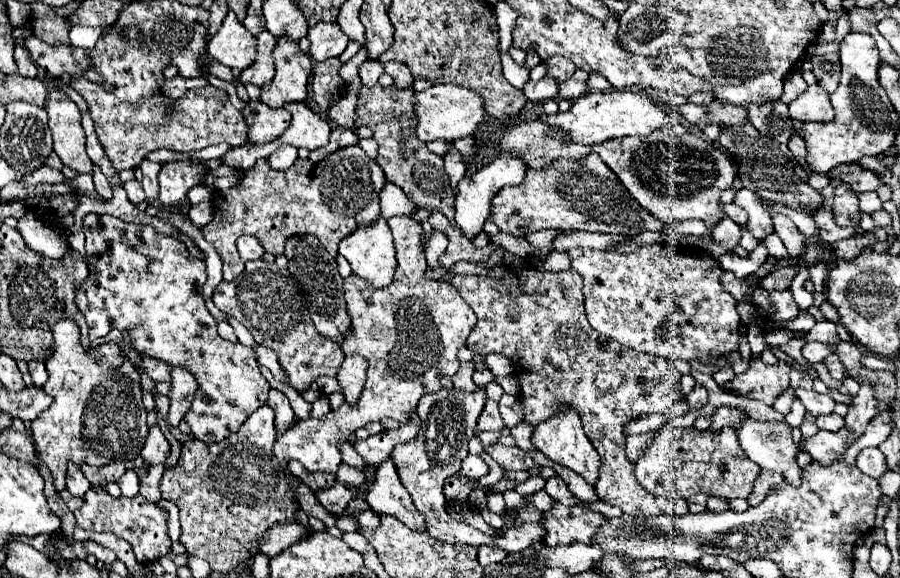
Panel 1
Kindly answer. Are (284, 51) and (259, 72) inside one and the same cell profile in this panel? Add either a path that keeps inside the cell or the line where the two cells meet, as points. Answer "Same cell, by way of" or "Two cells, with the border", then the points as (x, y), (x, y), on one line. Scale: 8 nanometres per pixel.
Two cells, with the border (260, 89), (263, 86), (270, 84), (273, 81), (273, 78), (275, 77), (276, 65), (273, 56), (273, 50), (277, 45), (277, 39)

